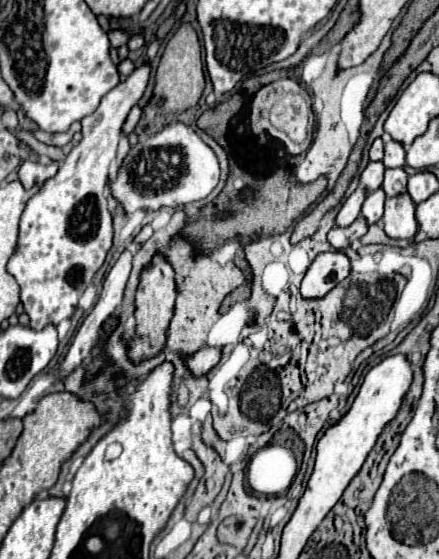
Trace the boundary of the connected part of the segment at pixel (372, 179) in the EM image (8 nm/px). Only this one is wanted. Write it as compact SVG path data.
M370 161L368 163L368 167L364 169L364 173L362 173L362 177L360 177L360 181L364 183L364 187L366 187L366 191L368 193L372 193L372 191L376 191L378 187L382 187L382 181L384 181L384 163L382 161Z

